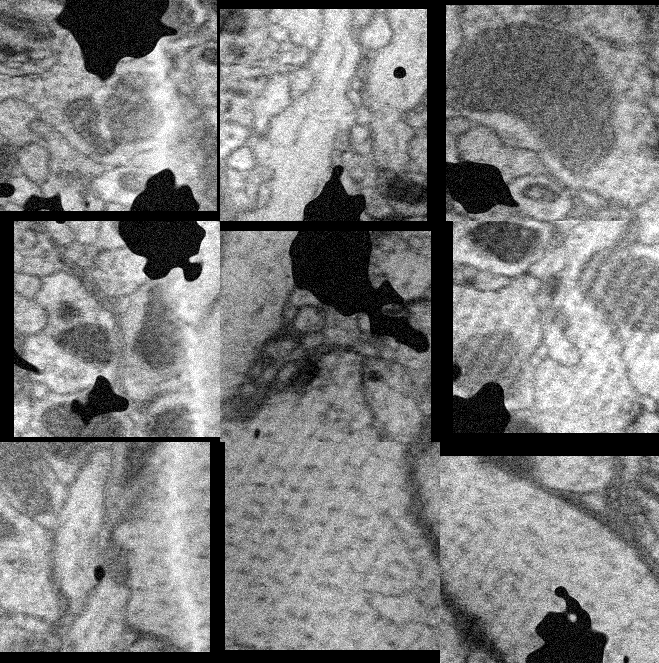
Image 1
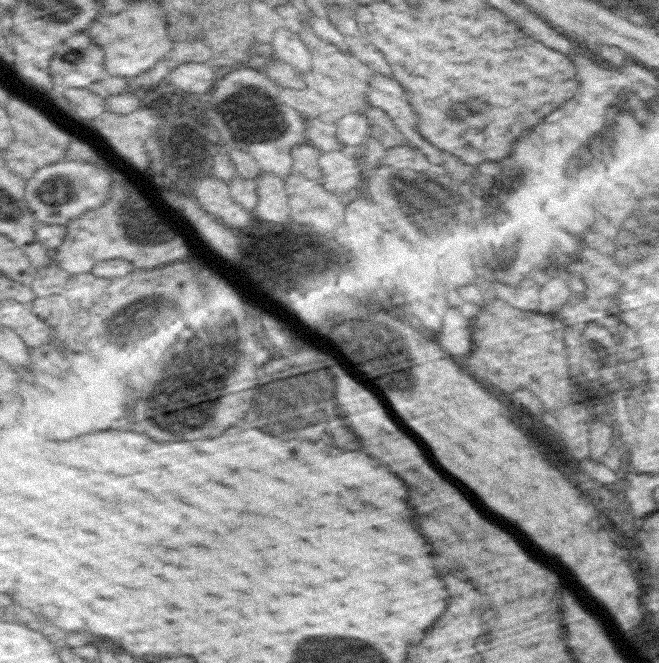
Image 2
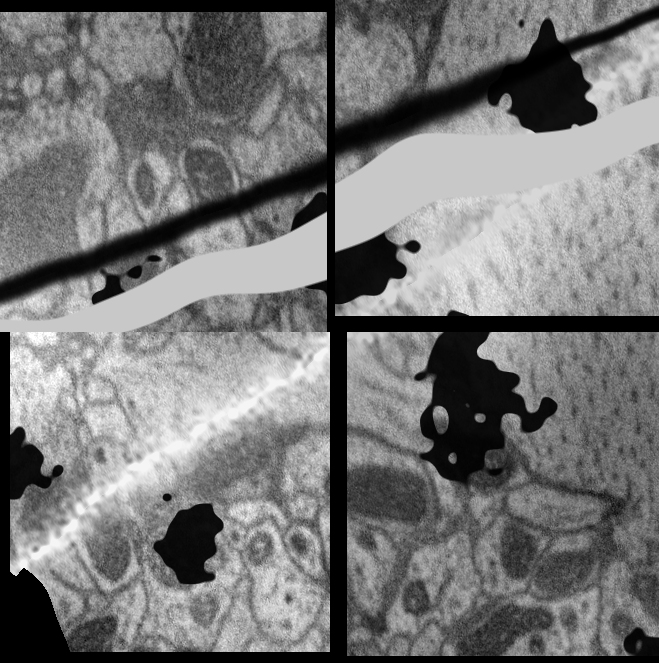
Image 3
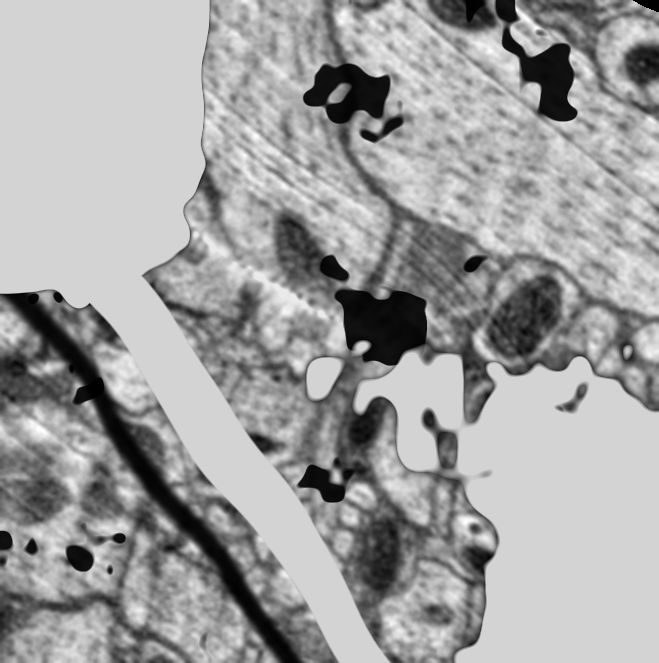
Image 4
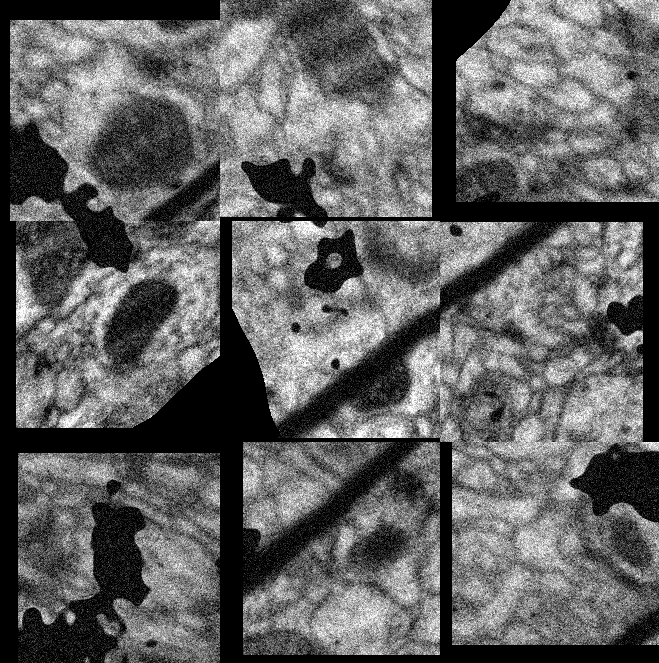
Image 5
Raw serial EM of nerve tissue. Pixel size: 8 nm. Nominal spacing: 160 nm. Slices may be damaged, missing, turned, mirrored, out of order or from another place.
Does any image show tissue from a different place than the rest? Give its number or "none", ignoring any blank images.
5

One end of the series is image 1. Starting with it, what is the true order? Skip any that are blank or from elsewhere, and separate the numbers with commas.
1, 3, 4, 2

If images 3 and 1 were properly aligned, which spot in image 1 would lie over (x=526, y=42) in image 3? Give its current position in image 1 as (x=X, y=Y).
(x=548, y=599)

